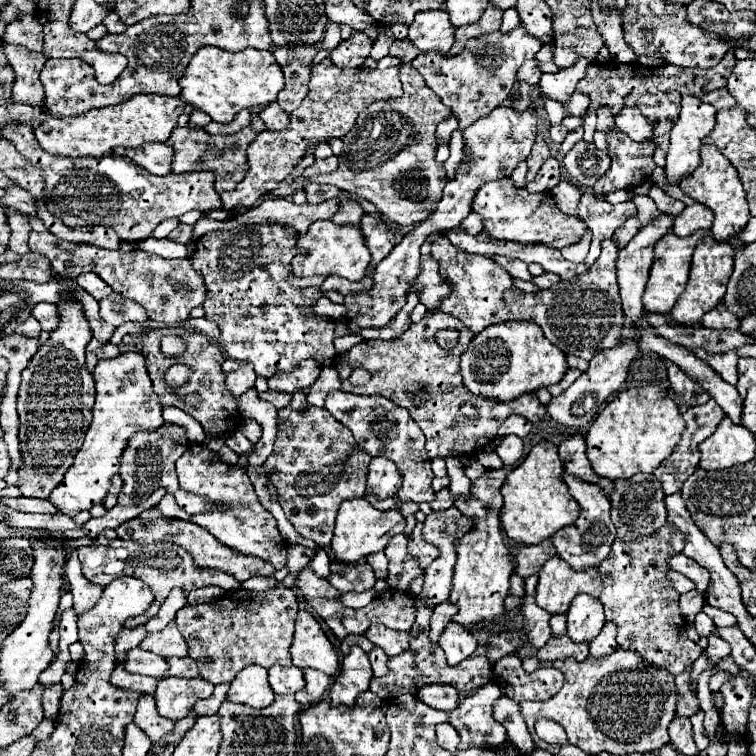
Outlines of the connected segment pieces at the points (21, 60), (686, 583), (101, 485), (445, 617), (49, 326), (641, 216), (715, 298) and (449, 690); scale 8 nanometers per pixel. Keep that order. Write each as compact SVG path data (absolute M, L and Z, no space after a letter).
M2 44L4 54L16 74L12 98L22 104L32 104L32 106L42 106L44 104L44 86L40 82L40 70L46 62L42 54L30 52L24 46L14 46L14 44Z
M668 570L668 578L670 578L672 586L676 588L676 592L680 592L680 594L684 594L684 592L690 592L692 588L696 588L696 586L692 584L692 580L688 580L686 576L682 576L682 574L674 572L674 570Z
M132 350L112 360L100 360L92 374L96 380L96 404L92 410L94 420L86 432L82 448L74 456L74 464L66 470L62 484L58 484L48 498L56 508L60 508L62 514L68 516L88 510L104 500L110 480L120 468L120 456L132 434L154 432L164 424L162 404L152 392L152 382L148 378L146 358L142 352Z
M448 602L438 604L438 606L434 608L432 618L430 618L430 642L432 642L432 644L436 644L436 642L440 640L444 628L446 628L448 620L452 620L452 616L454 616L454 608L452 608L452 604L448 604Z
M40 302L32 308L32 316L40 322L42 330L52 332L54 328L58 328L60 324L60 312L56 308L56 304L48 304L48 302Z
M634 194L634 196L632 196L632 202L634 202L636 208L638 208L638 220L640 220L640 224L644 224L644 220L652 220L652 216L656 216L656 212L660 212L650 196Z
M706 238L704 242L700 242L700 246L696 246L696 250L694 250L690 278L686 282L686 288L680 294L676 306L670 312L672 318L678 324L700 322L702 316L706 312L710 312L712 308L716 308L720 304L720 300L724 298L726 284L730 280L732 268L734 268L734 248L732 248L732 244L728 244L728 242L716 242L714 238Z
M430 684L430 686L422 686L418 690L418 698L436 708L436 710L452 710L456 708L456 704L460 702L460 694L456 688L448 686L448 684Z

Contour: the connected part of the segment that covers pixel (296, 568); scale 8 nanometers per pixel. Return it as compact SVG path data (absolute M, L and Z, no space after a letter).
M288 546L288 576L280 582L284 588L294 588L296 586L296 578L298 574L308 568L308 564L312 562L316 550L314 548L306 548L306 546Z

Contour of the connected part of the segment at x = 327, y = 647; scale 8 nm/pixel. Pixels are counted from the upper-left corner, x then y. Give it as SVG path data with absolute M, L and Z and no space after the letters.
M298 610L294 642L290 646L292 664L298 668L314 668L328 676L334 676L340 668L338 654L320 624L308 610Z

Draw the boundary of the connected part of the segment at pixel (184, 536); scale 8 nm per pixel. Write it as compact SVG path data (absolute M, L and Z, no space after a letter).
M156 506L150 510L144 510L140 516L120 524L116 528L118 536L122 540L128 542L138 542L138 544L152 544L152 542L174 542L180 544L182 548L186 548L186 552L190 552L190 556L196 560L196 564L200 564L202 568L216 568L216 570L226 570L228 574L232 574L238 582L244 582L252 576L272 576L274 568L272 564L254 558L254 556L240 556L238 552L232 552L230 548L224 548L218 540L214 540L212 534L208 534L204 528L200 528L198 524L186 522L186 520L176 520L176 518L166 518Z

